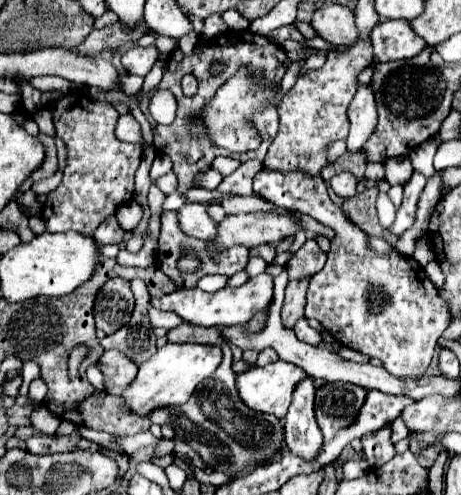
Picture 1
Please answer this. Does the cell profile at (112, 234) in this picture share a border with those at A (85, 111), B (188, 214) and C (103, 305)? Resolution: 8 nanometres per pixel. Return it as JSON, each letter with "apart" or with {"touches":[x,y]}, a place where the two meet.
{"A":{"touches":[102,222]},"B":"apart","C":"apart"}

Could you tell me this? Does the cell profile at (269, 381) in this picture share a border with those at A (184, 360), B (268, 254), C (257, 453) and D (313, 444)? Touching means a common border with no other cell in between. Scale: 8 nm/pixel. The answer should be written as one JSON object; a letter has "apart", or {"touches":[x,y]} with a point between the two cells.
{"A":"apart","B":"apart","C":{"touches":[249,406]},"D":{"touches":[293,395]}}

